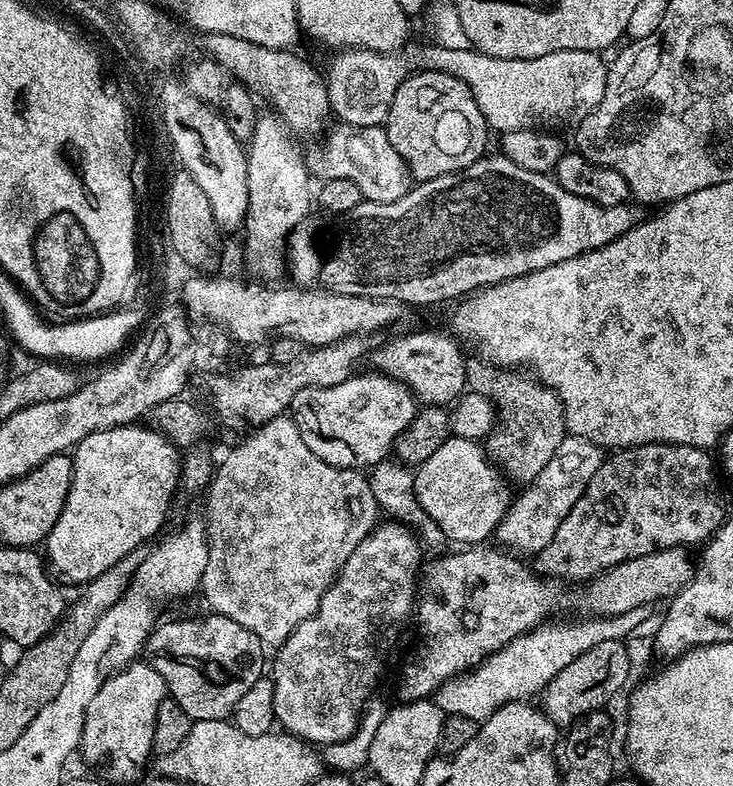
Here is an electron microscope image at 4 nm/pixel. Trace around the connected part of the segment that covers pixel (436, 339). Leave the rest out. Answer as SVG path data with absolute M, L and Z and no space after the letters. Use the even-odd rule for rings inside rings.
M414 332L386 343L383 348L377 347L372 359L383 375L402 381L423 405L446 406L453 403L467 387L466 356L459 346L462 347L459 341L446 332Z

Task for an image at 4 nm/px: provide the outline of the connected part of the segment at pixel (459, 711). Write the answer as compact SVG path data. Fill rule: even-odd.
M635 608L626 615L582 618L584 620L580 622L570 622L568 624L546 622L535 630L525 632L518 638L512 639L502 650L493 652L476 668L461 673L452 680L447 680L433 695L432 699L445 712L445 715L466 716L466 718L472 718L479 724L483 723L488 720L490 714L494 714L496 710L509 704L510 701L524 702L533 699L532 696L534 695L537 697L540 693L543 693L545 686L557 677L561 670L570 666L575 658L580 657L591 647L598 646L601 642L627 639L628 635L643 622L644 615L646 615L645 609Z

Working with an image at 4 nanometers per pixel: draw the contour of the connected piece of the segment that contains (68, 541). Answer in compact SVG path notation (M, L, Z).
M137 422L110 430L98 430L82 438L82 442L78 442L71 453L70 494L46 541L47 563L61 581L69 580L77 586L89 584L94 578L98 578L98 574L110 570L110 566L114 566L131 552L143 549L143 544L163 526L164 519L172 508L172 499L180 488L182 456L163 432L152 426L143 428L142 425L143 423Z

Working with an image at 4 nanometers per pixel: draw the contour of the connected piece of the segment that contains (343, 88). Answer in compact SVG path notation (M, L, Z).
M429 42L429 44L412 44L395 51L395 52L374 52L365 48L349 48L340 50L335 53L336 56L328 64L328 76L326 72L326 83L328 85L328 106L333 117L342 124L349 124L355 128L379 128L382 124L382 114L387 113L390 102L394 98L394 90L398 90L398 86L402 86L402 82L406 77L411 76L414 72L441 72L442 74L454 74L454 78L458 78L462 82L466 82L466 86L470 86L470 94L474 94L474 102L478 102L478 110L482 110L482 118L486 118L489 129L493 133L503 134L505 132L513 132L514 130L526 130L534 128L537 130L560 130L556 128L568 128L580 123L581 120L587 118L591 112L602 102L602 94L606 94L606 78L608 77L608 64L600 61L601 57L595 52L583 52L582 50L562 50L554 54L542 54L542 58L526 58L525 60L507 60L506 58L494 58L488 56L484 52L477 52L475 48L470 47L466 50L448 50L444 49L440 44Z

